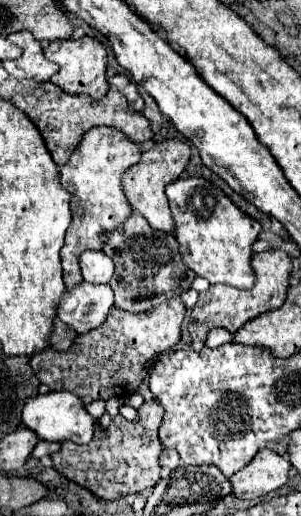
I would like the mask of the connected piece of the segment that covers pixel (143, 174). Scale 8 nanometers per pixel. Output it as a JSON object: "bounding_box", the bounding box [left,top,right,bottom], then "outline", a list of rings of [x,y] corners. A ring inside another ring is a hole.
{"bounding_box":[123,139,191,231],"outline":[[[163,139],[149,151],[141,155],[141,161],[129,167],[123,175],[123,191],[129,199],[129,205],[133,211],[141,213],[153,229],[161,231],[173,231],[173,217],[169,211],[167,195],[165,195],[165,185],[179,179],[181,173],[185,171],[185,165],[191,157],[191,147],[185,141],[179,139]]]}

